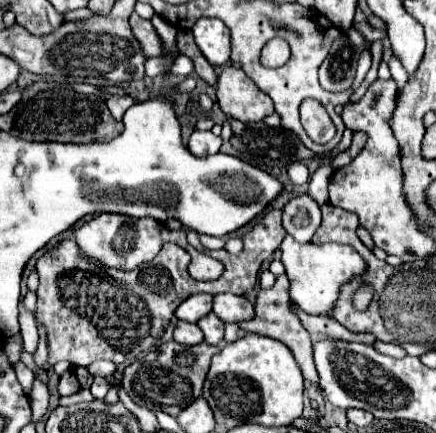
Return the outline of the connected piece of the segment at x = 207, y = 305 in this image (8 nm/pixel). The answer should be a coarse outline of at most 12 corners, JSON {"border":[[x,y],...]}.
{"border":[[195,294],[181,302],[175,316],[199,322],[211,312],[213,296]]}

